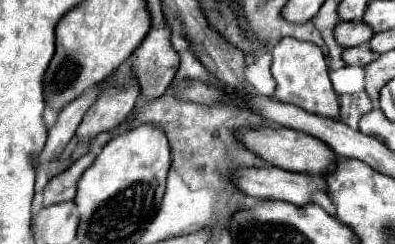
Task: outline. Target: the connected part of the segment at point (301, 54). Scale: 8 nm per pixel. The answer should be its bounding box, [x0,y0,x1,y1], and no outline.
[272,37,338,119]

